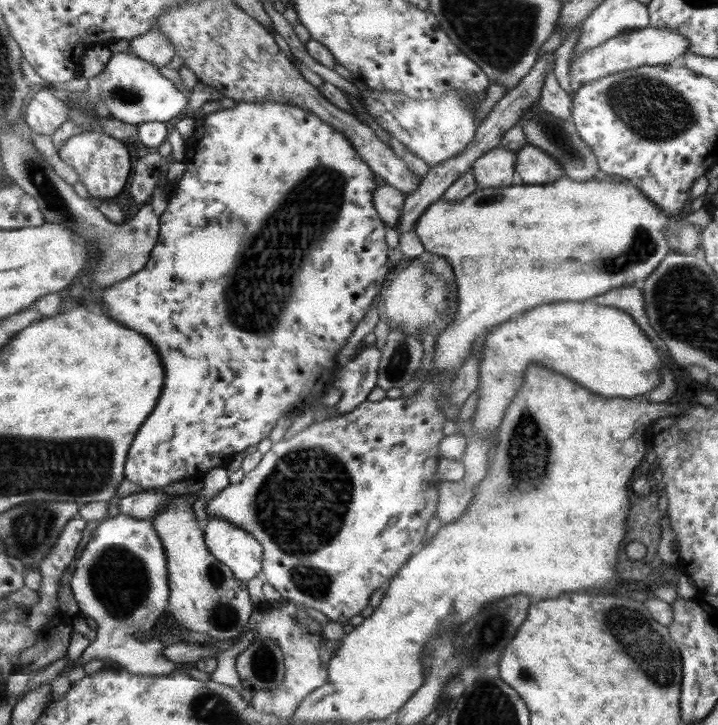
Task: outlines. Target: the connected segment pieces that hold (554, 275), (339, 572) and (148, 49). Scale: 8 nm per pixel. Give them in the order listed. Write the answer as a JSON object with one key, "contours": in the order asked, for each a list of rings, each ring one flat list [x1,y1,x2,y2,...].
{"contours":[[[563,174,544,184,478,188,462,200,451,203,440,198,426,208,417,218,414,232,426,252,449,260,458,289,454,320,440,333,435,344,433,371,444,376,446,369,457,370,469,357,474,344,484,338,488,327,508,320,513,314,524,313,540,304,586,300,652,275,671,251,666,241,669,217,622,176,613,176,613,180,616,182,577,181]],[[426,377,420,391,412,397,402,396,394,400,385,397,376,402,366,399,354,410,344,415,315,422,292,438,283,438,278,443,271,444,270,450,263,455,254,471,246,473,244,479,238,484,229,484,224,490,220,490,208,502,206,505,208,516,225,518,260,542,263,550,261,572,266,576,267,583,278,590,284,600,317,610,331,621,341,624,348,623,352,617,360,615,369,605,370,595,374,590,390,581,414,553,420,552,425,537,428,535,427,526,432,517,436,516,438,488,443,482,440,477,436,476,437,464,442,457,438,453,438,444,445,437,442,433,442,426,447,420,440,407,443,400,438,384]],[[154,30,130,40,128,50,133,52,134,56,138,56,138,59,146,60,158,69,169,67,176,56,171,40]]]}

